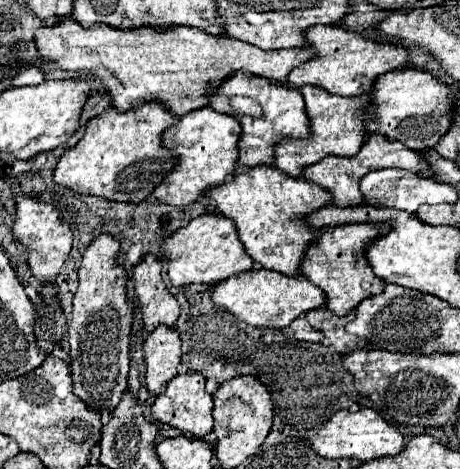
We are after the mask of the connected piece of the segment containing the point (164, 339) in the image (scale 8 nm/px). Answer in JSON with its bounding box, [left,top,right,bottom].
[144,326,180,394]

